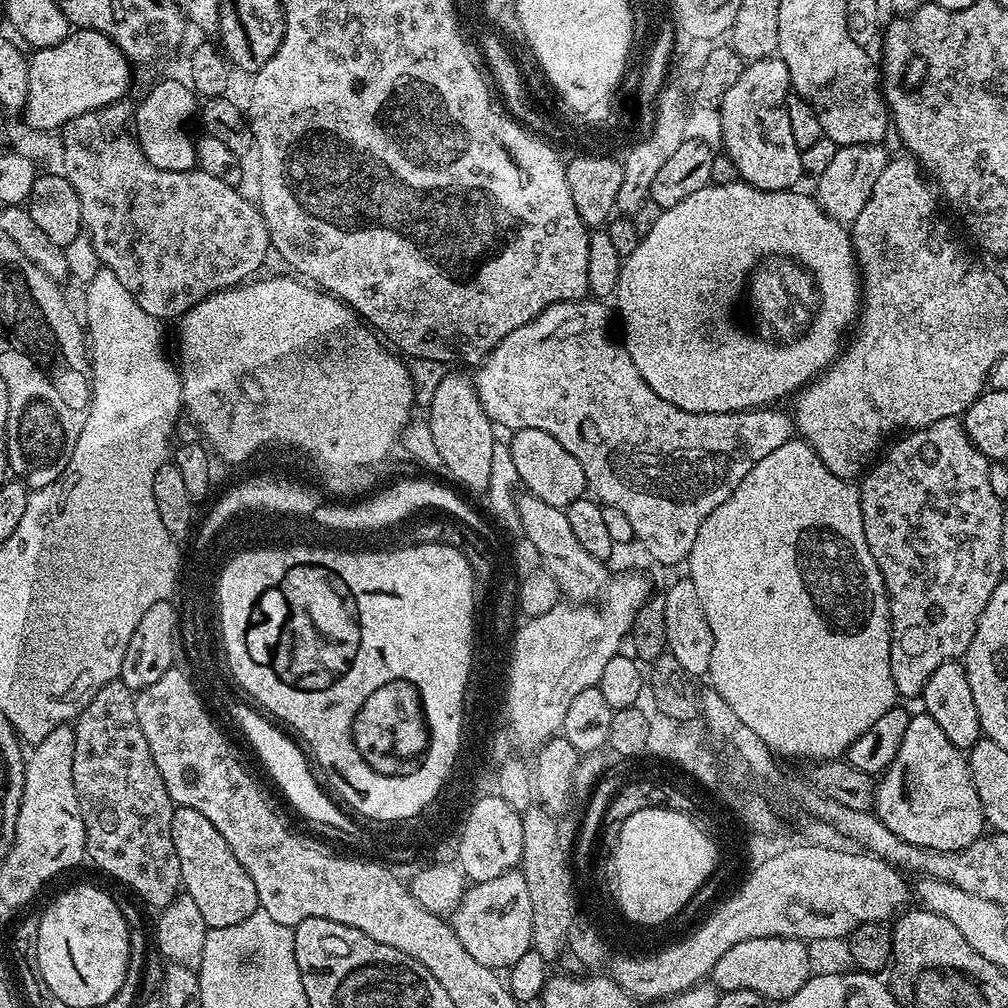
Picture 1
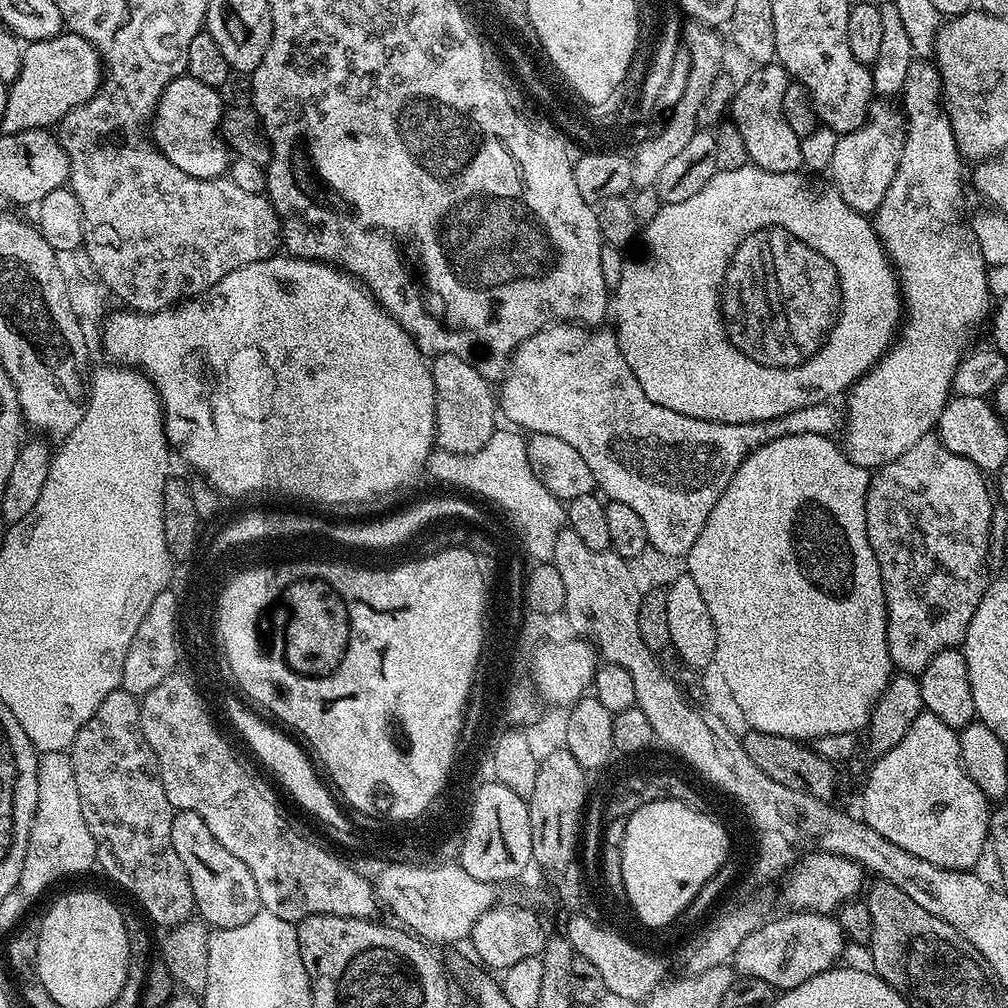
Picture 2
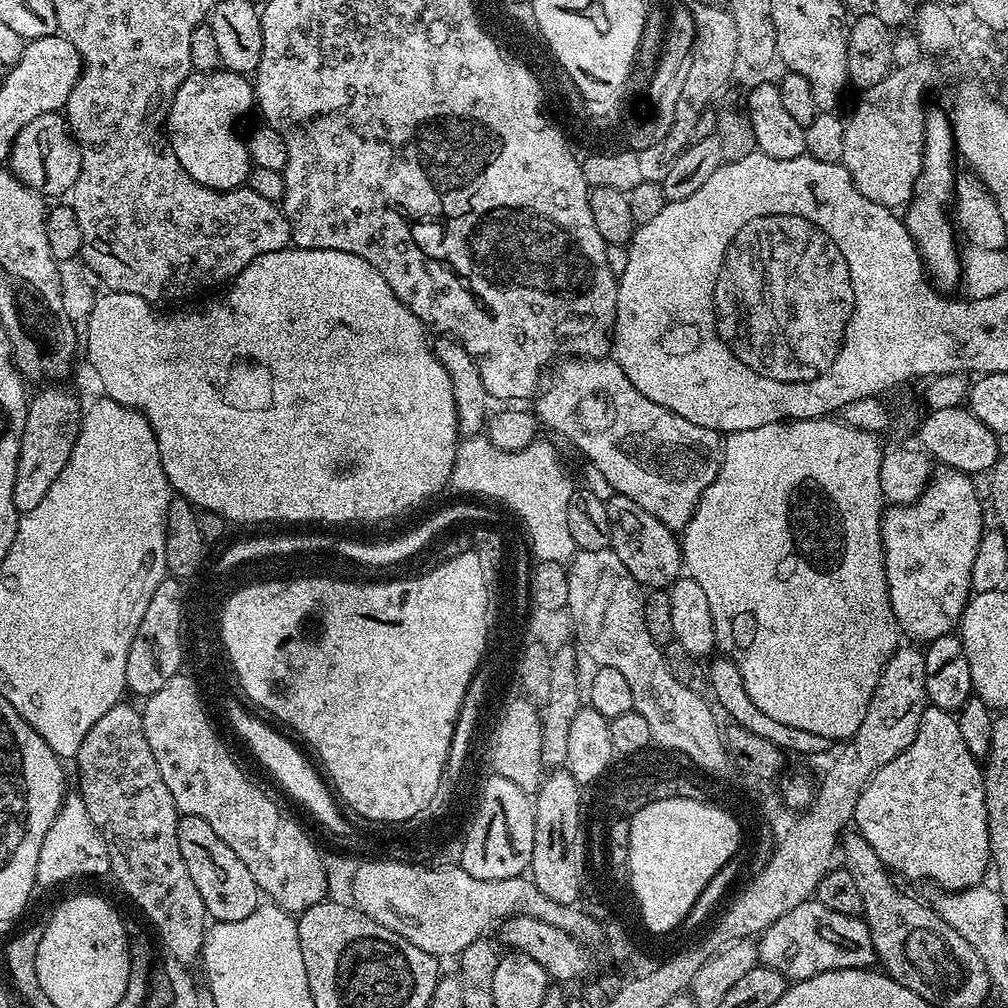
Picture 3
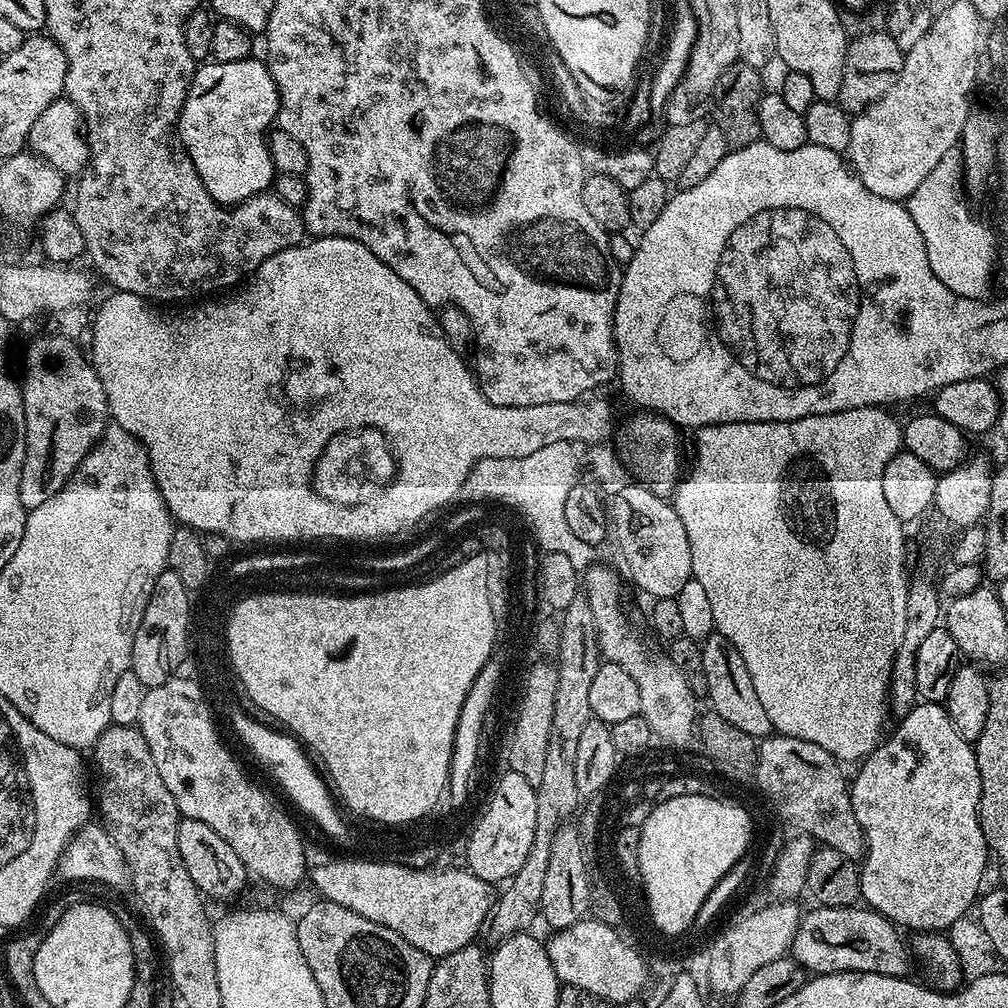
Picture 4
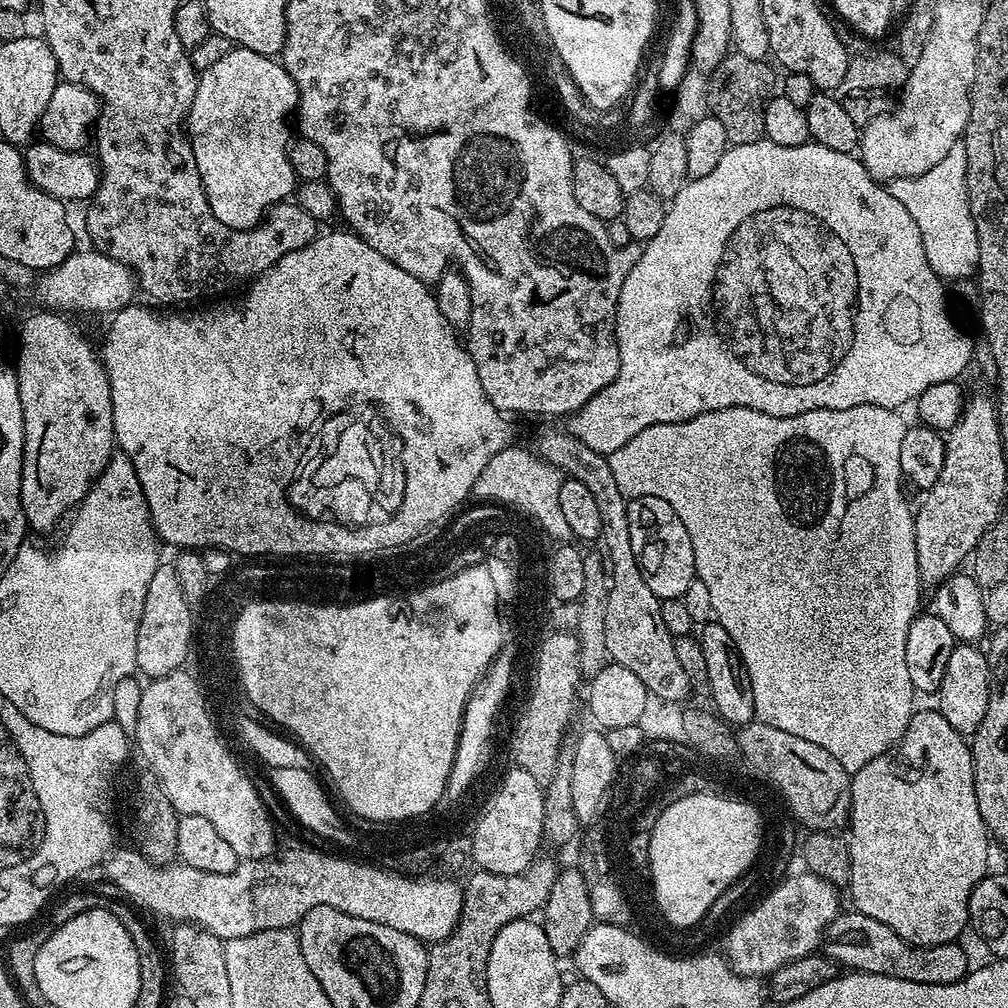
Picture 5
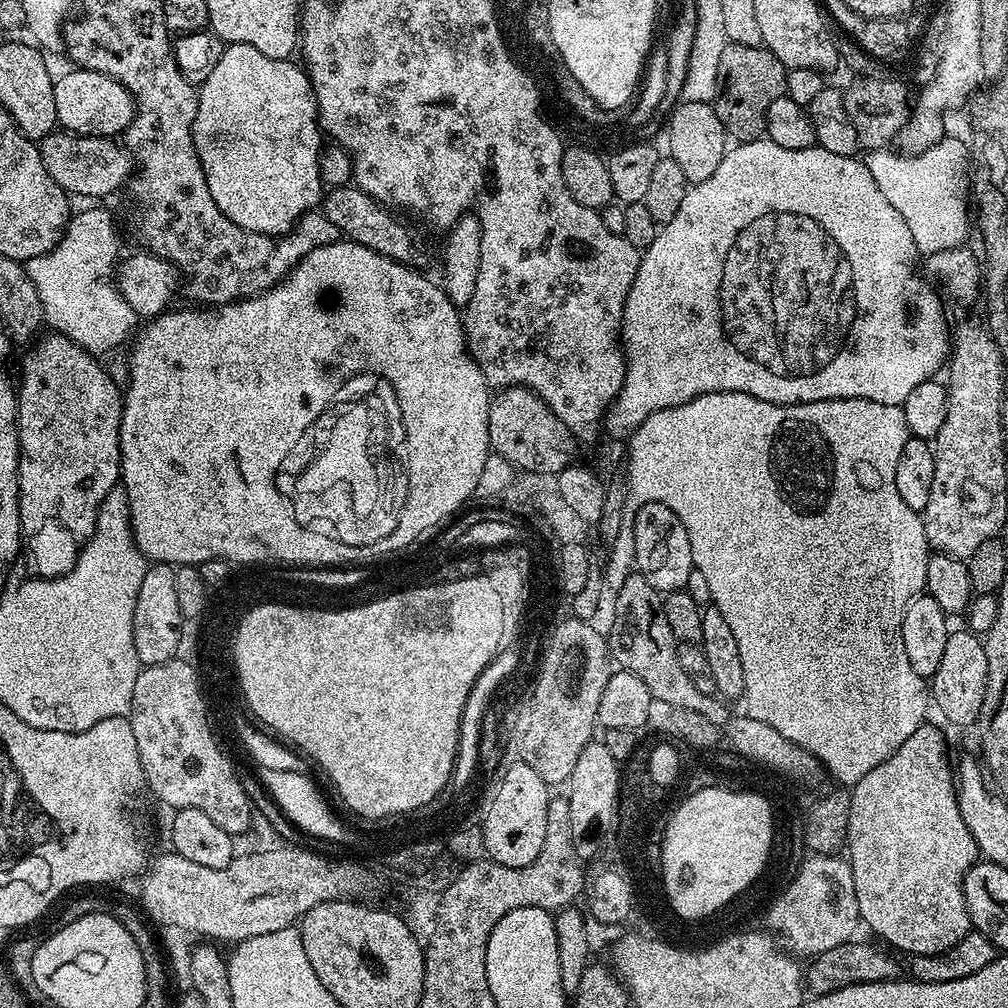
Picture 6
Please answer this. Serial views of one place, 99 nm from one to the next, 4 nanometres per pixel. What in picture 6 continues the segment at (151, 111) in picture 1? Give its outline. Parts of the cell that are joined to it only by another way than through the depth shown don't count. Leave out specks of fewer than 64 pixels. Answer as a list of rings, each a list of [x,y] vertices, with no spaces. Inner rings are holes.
[[[229,44],[210,78],[198,88],[198,110],[192,123],[192,141],[210,198],[238,226],[267,236],[295,229],[308,212],[321,203],[326,185],[320,180],[322,133],[316,118],[316,99],[307,71],[291,59],[279,60],[254,50],[254,46]]]

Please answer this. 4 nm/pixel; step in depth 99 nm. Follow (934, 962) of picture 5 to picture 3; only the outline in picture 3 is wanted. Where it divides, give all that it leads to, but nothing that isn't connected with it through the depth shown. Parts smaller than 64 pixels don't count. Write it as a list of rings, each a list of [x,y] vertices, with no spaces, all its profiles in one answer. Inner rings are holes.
[[[815,898],[802,902],[802,906],[794,906],[790,914],[782,914],[778,922],[771,924],[758,937],[758,960],[763,967],[778,970],[790,982],[814,978],[823,972],[846,970],[847,968],[871,969],[877,963],[874,942],[871,941],[867,922],[860,916],[834,914],[834,910],[826,910]]]

